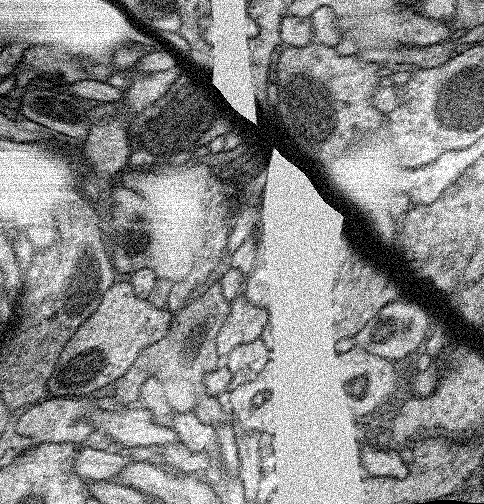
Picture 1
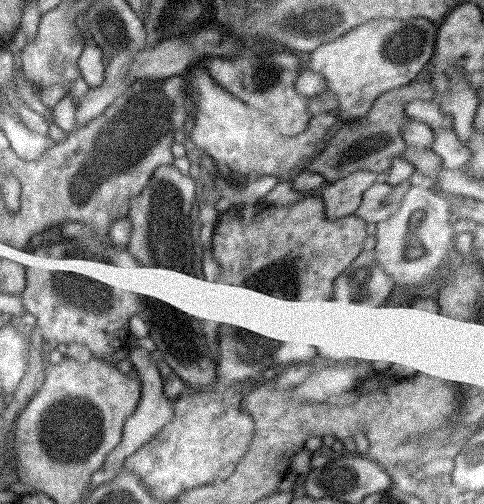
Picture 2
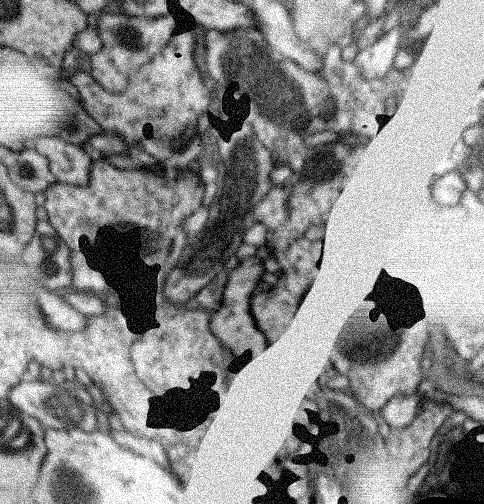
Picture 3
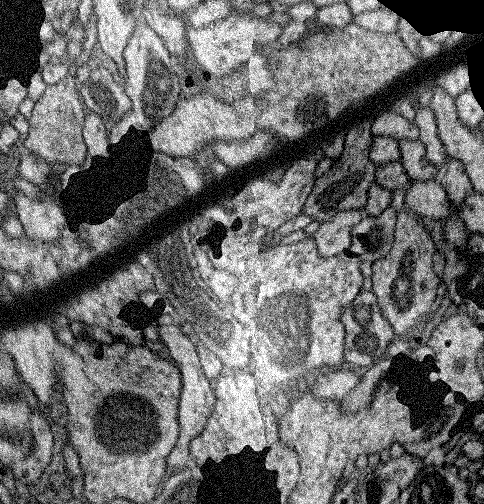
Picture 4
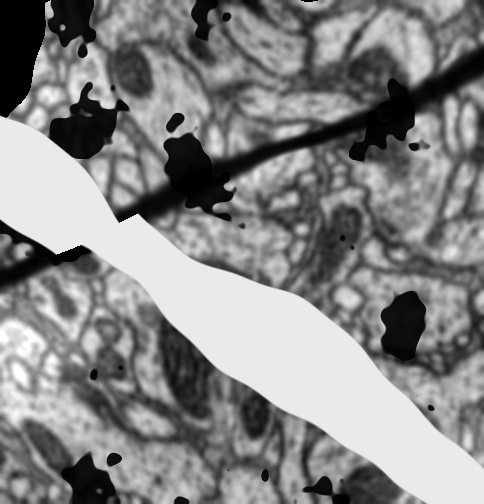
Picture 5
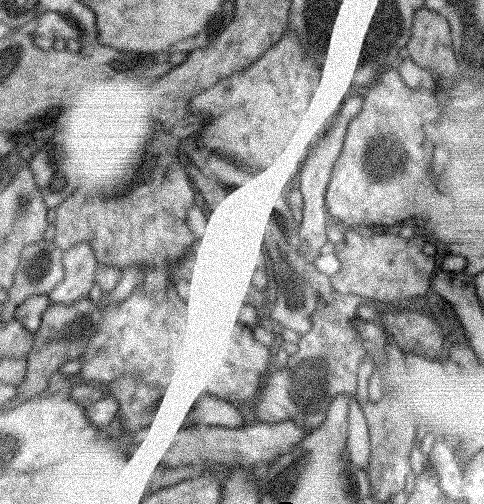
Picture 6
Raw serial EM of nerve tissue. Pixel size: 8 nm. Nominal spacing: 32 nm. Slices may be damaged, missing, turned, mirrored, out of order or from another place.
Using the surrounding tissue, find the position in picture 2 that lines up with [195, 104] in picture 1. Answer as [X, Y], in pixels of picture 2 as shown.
[125, 134]

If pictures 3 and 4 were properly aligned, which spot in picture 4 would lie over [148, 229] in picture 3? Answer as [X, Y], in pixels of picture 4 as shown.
[264, 304]

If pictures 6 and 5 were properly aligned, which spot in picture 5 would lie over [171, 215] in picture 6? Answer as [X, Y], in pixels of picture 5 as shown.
[271, 250]

